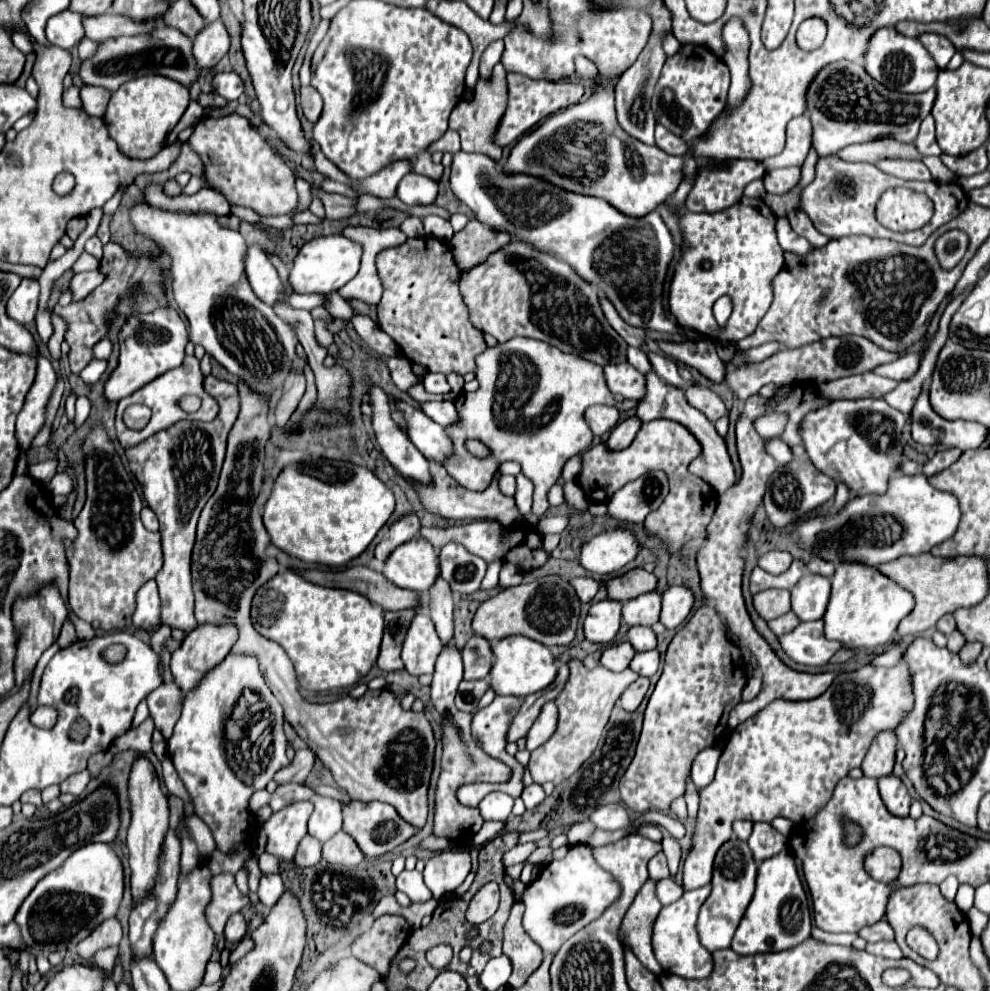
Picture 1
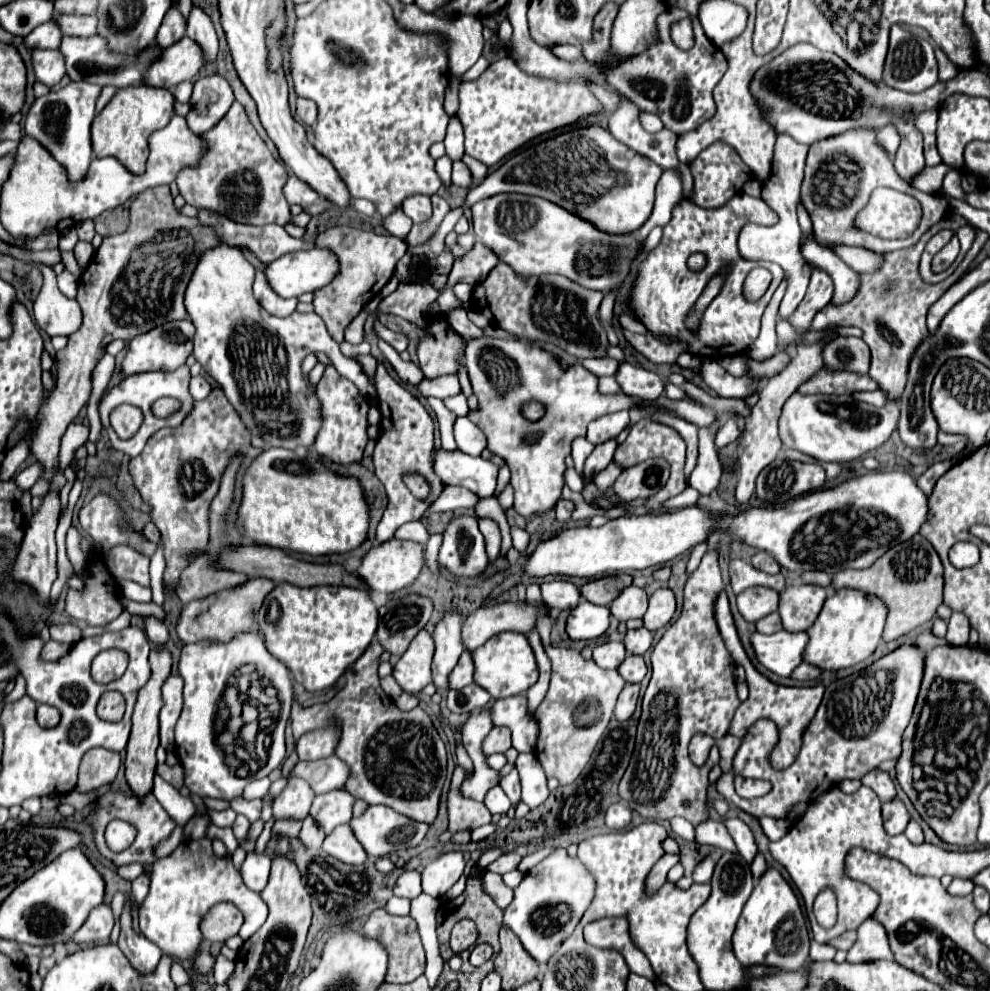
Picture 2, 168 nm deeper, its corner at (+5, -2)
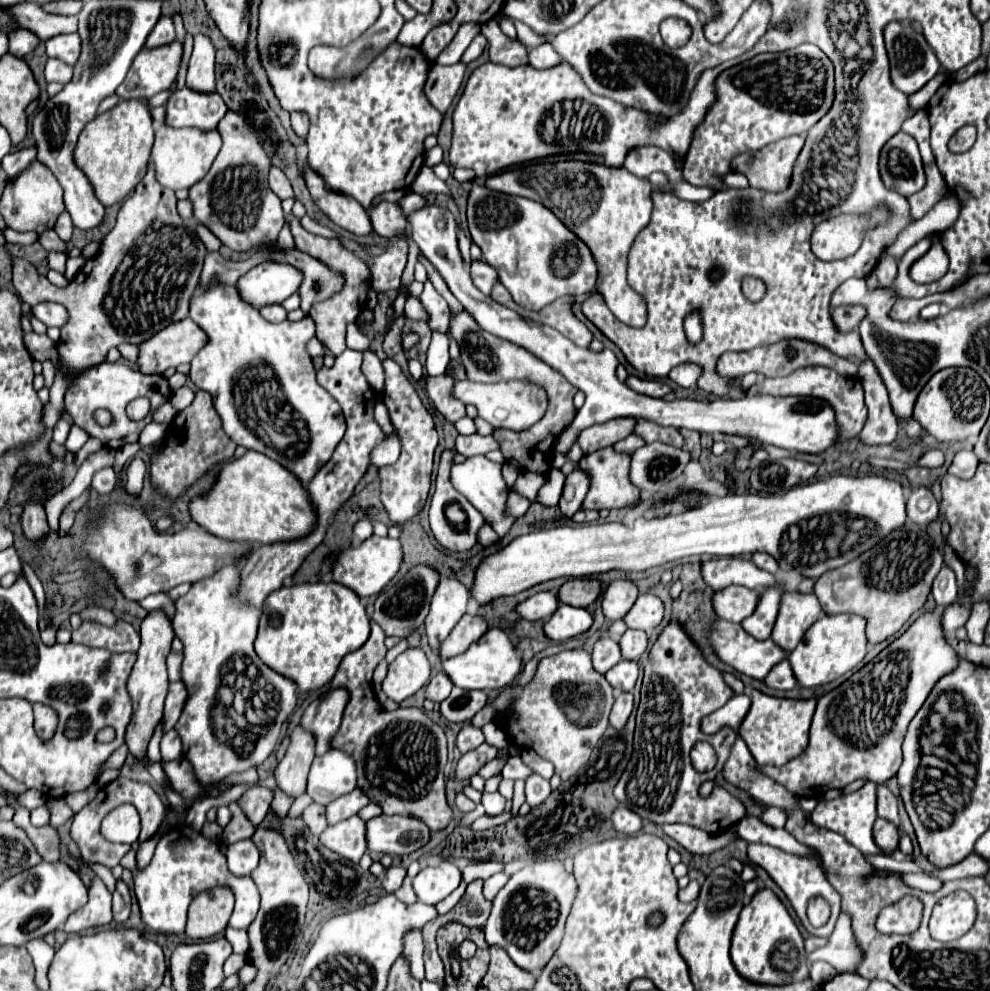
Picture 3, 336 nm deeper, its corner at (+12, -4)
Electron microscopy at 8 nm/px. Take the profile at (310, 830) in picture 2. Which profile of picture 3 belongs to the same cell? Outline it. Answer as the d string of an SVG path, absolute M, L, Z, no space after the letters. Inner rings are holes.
M319 803L309 805L309 807L305 809L305 813L303 813L303 819L305 819L305 823L307 823L309 831L311 831L311 833L315 833L315 835L321 835L321 833L325 831L325 827L327 827L325 807L323 807L323 805L319 805Z

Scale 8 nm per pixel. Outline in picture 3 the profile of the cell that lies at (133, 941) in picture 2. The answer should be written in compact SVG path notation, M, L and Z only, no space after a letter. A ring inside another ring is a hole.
M117 879L117 889L113 891L113 919L117 923L127 921L131 913L131 893L129 887L123 883L123 879Z

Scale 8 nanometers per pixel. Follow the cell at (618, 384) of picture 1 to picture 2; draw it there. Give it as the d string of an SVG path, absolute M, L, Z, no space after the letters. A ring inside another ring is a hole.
M620 363L616 371L616 381L622 393L640 397L640 399L658 399L664 393L664 381L642 367L634 367L630 363Z

